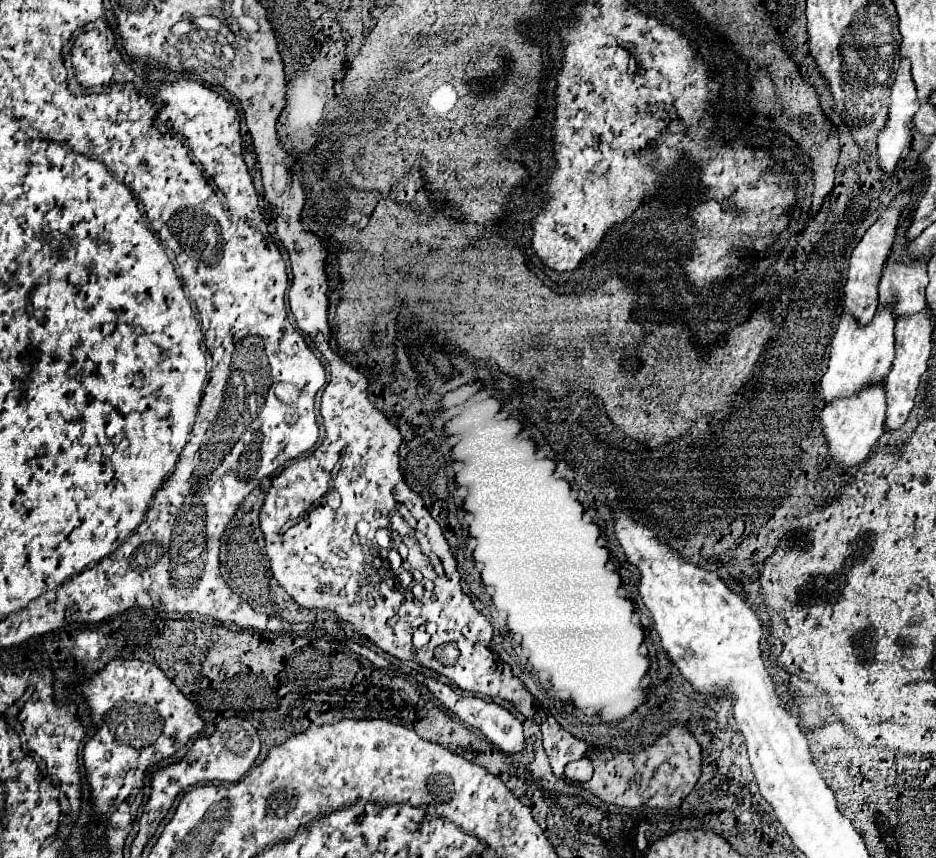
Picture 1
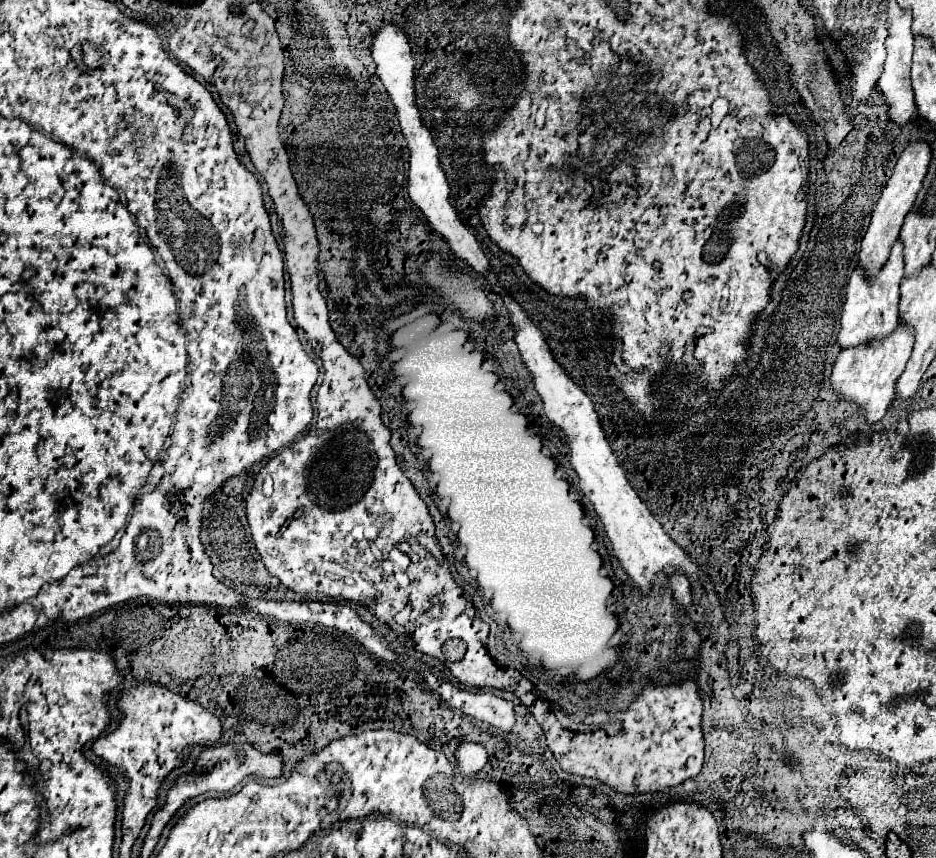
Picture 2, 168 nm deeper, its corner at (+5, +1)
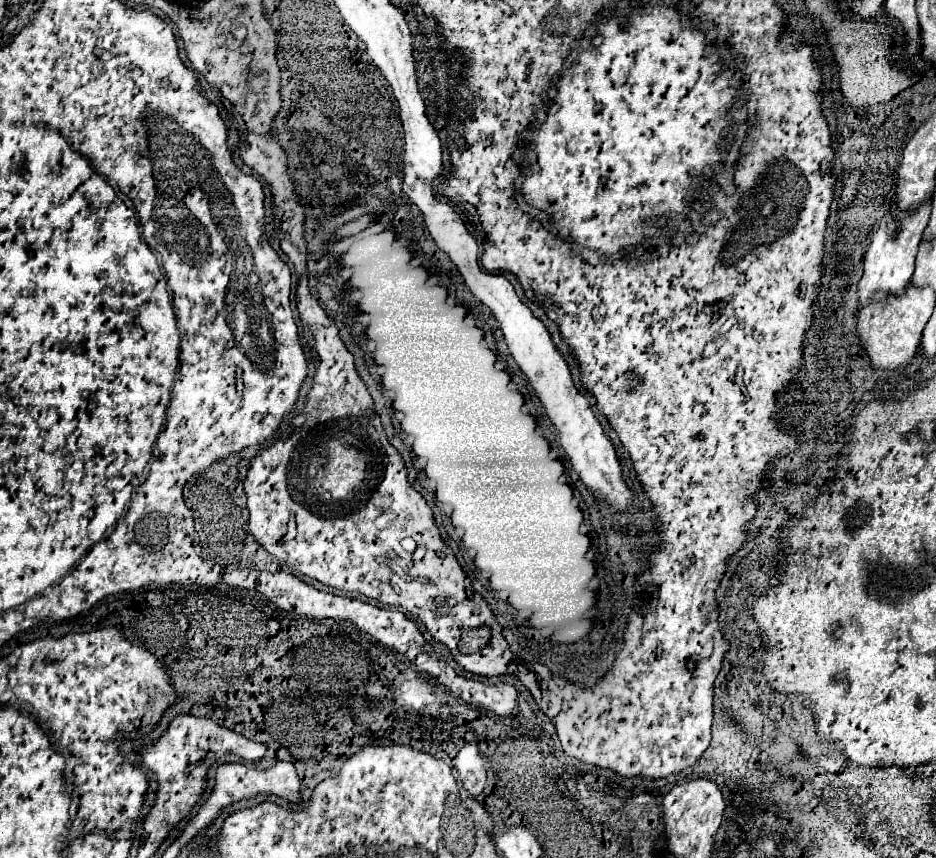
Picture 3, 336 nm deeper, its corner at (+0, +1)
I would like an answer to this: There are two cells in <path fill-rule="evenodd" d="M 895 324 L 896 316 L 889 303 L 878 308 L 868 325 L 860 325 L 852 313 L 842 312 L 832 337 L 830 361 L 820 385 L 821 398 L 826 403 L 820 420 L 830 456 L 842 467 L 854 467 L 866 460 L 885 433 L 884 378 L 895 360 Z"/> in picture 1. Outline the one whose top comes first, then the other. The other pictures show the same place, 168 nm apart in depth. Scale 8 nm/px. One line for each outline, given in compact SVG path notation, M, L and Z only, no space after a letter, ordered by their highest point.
M886 303L878 308L868 325L858 324L850 312L842 312L838 329L832 337L830 361L820 385L821 398L828 404L840 396L851 396L870 383L884 380L895 360L896 316L891 305Z
M884 380L870 383L854 395L840 396L826 404L820 420L832 460L842 467L854 467L866 460L877 440L885 433L886 410Z

